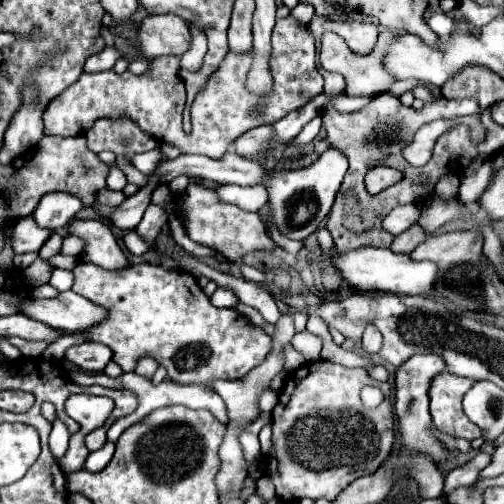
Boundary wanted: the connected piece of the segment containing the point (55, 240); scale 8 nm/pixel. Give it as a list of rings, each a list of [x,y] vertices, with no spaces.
[[[54,232],[54,234],[48,238],[48,244],[44,244],[38,254],[40,254],[44,260],[50,260],[52,256],[60,254],[60,248],[62,248],[62,236],[60,236],[58,232]]]

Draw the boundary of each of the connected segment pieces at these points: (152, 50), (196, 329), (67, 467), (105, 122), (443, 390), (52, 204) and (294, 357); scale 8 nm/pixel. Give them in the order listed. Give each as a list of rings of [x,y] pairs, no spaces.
[[[160,14],[160,16],[148,16],[142,20],[138,34],[136,34],[136,48],[140,54],[148,60],[158,56],[182,56],[188,50],[188,40],[192,40],[192,34],[188,32],[188,24],[172,14]]]
[[[80,262],[80,264],[74,268],[74,276],[76,276],[76,280],[74,280],[72,290],[74,290],[76,294],[80,294],[80,296],[84,296],[84,298],[88,298],[88,300],[94,300],[96,304],[108,308],[108,320],[104,320],[104,324],[98,324],[98,326],[94,326],[94,328],[88,328],[86,332],[90,334],[90,340],[92,340],[92,342],[102,342],[102,344],[106,344],[106,346],[112,348],[112,352],[114,352],[114,362],[120,364],[124,372],[132,372],[134,366],[136,366],[136,362],[138,362],[138,358],[142,358],[142,356],[154,356],[154,358],[158,360],[158,364],[162,364],[162,366],[168,370],[168,378],[170,378],[170,380],[174,380],[174,382],[178,382],[178,384],[198,384],[198,386],[210,390],[214,380],[236,380],[236,378],[244,376],[246,372],[250,372],[250,368],[258,366],[258,364],[268,356],[268,352],[272,350],[272,338],[270,338],[260,326],[252,324],[244,314],[236,312],[234,308],[216,308],[216,306],[212,306],[210,298],[208,298],[208,296],[202,292],[202,288],[198,286],[196,278],[194,278],[192,274],[188,274],[188,272],[182,274],[182,270],[166,270],[166,268],[162,268],[160,264],[146,264],[146,262],[144,262],[144,264],[130,266],[130,268],[122,270],[122,272],[110,272],[110,270],[104,270],[104,268],[100,268],[100,266],[96,266],[96,264]]]
[[[78,432],[78,434],[72,434],[70,436],[70,446],[68,446],[68,452],[66,456],[60,460],[60,466],[62,470],[68,474],[68,472],[74,472],[74,470],[80,470],[86,462],[86,456],[88,456],[88,448],[84,448],[84,434]]]
[[[128,116],[100,118],[84,136],[88,140],[88,148],[96,154],[110,150],[116,155],[134,156],[160,146],[156,138],[142,132],[134,120],[128,120]]]
[[[442,372],[432,380],[430,386],[430,414],[438,430],[460,436],[466,440],[480,438],[482,432],[464,416],[462,410],[462,398],[472,388],[474,380],[460,378],[450,372]]]
[[[52,192],[40,200],[38,208],[34,210],[34,218],[38,226],[58,230],[68,226],[82,206],[84,204],[68,192]]]
[[[288,346],[288,348],[284,350],[284,354],[286,354],[286,370],[296,370],[300,364],[306,362],[304,356],[302,356],[300,352],[296,352],[292,346]]]

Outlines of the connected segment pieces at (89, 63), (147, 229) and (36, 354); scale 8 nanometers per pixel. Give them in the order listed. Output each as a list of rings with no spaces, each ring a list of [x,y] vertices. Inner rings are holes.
[[[106,46],[102,52],[90,56],[84,64],[84,72],[104,72],[104,70],[112,70],[116,60],[122,58],[122,52],[114,46]]]
[[[150,204],[148,208],[146,208],[146,214],[144,214],[144,218],[142,218],[142,222],[136,226],[136,232],[148,242],[148,244],[156,244],[156,238],[158,238],[158,234],[160,234],[160,230],[162,230],[162,226],[166,224],[166,220],[168,220],[168,214],[160,208],[160,206],[154,206],[154,204]]]
[[[6,338],[12,346],[16,346],[24,358],[40,358],[44,348],[48,346],[46,342],[26,342],[22,338]]]

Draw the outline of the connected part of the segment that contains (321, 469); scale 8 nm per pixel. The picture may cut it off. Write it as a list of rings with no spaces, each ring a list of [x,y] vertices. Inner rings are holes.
[[[328,360],[310,362],[300,366],[286,386],[280,390],[278,404],[272,410],[272,442],[274,452],[264,456],[266,472],[276,486],[276,494],[290,502],[300,498],[328,498],[334,500],[352,480],[368,476],[378,470],[378,466],[390,456],[392,444],[396,440],[396,420],[392,412],[392,388],[388,382],[376,382],[368,376],[364,368],[344,368]],[[370,384],[384,390],[386,400],[376,410],[366,410],[360,402],[360,390]]]

